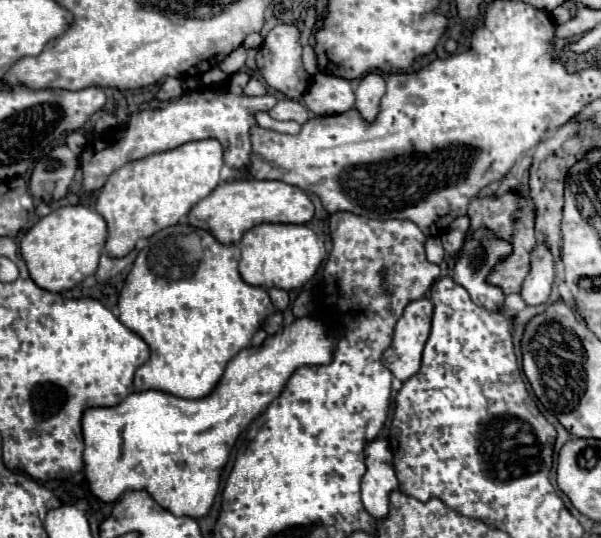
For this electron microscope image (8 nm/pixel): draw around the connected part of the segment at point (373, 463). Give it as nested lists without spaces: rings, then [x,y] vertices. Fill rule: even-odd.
[[[384,438],[368,442],[364,450],[366,474],[362,478],[362,502],[376,520],[382,520],[388,514],[388,496],[398,488],[392,452]]]

